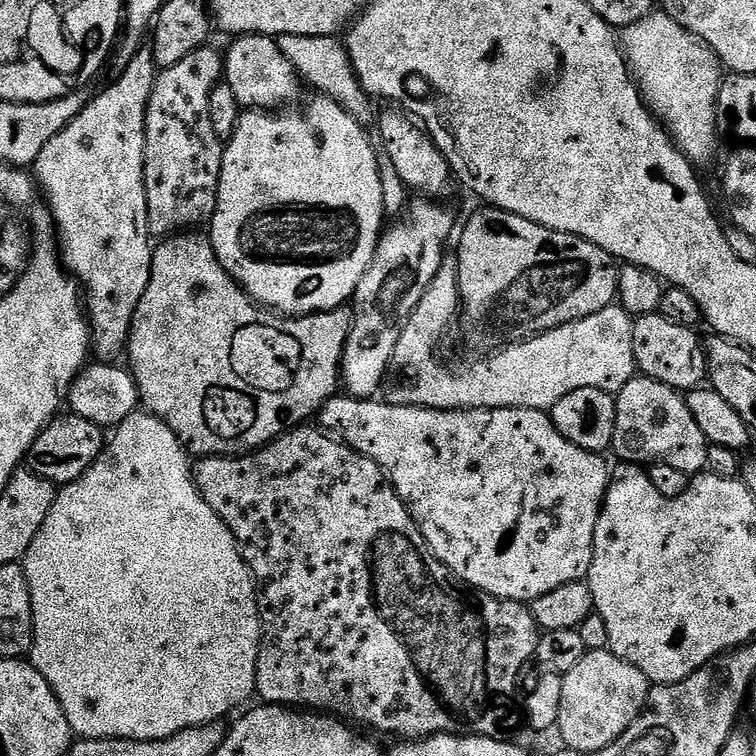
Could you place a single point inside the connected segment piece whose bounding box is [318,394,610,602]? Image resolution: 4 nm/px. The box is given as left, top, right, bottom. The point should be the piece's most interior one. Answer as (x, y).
(507, 503)

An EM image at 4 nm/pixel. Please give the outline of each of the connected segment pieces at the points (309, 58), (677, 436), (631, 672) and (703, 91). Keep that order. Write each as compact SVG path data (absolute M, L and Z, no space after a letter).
M282 35L277 44L285 54L287 61L294 66L296 73L308 85L316 86L316 90L342 105L344 109L357 121L363 124L370 123L374 112L370 110L372 104L370 97L362 90L349 60L347 47L332 36L319 36L318 38L303 38L302 35Z
M633 378L621 392L615 393L615 397L616 421L611 451L616 452L617 461L641 466L665 464L689 474L700 474L707 469L709 442L702 434L698 422L694 422L694 414L690 414L687 399L677 389L657 380Z
M611 650L585 651L574 670L563 673L562 706L558 733L565 745L577 754L594 754L610 746L634 723L648 702L650 682L630 662L618 658Z
M663 10L623 29L622 48L648 107L666 125L676 147L693 165L706 163L716 148L718 152L716 101L722 65L716 53Z

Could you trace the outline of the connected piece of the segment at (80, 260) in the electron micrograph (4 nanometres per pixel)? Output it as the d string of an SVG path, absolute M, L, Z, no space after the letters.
M141 47L119 75L105 92L89 99L78 118L70 121L57 136L50 138L50 142L46 142L34 165L34 179L42 189L42 195L52 211L52 221L56 224L61 261L82 285L90 325L90 352L101 364L116 364L119 356L121 359L127 353L132 319L150 282L154 251L148 230L148 203L144 185L146 110L158 75L151 47Z

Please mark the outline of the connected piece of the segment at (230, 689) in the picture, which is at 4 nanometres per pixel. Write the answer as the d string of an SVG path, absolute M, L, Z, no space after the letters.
M143 410L132 412L130 418L123 420L115 431L111 433L104 451L100 454L100 458L89 466L86 474L82 474L74 482L63 485L57 491L54 506L50 506L50 514L46 514L46 522L42 522L42 530L38 530L38 534L34 534L34 542L30 542L30 550L24 555L22 567L26 574L26 582L30 586L30 602L32 603L32 651L30 653L30 663L32 667L38 670L38 674L42 674L42 678L46 678L46 682L54 690L54 694L70 722L72 731L77 737L85 740L165 740L187 728L197 728L203 724L215 724L223 721L225 719L223 716L227 712L232 712L239 704L246 703L250 698L253 699L256 690L256 663L258 662L261 638L260 611L256 605L256 581L253 580L252 572L242 558L240 547L236 545L234 534L226 526L226 522L222 522L222 518L218 518L218 514L214 514L214 510L210 510L206 498L202 498L202 494L192 477L192 464L190 463L189 453L184 445L180 443L180 439L174 434L174 430L170 430L170 426L166 426L166 422L161 420L159 416L154 416L152 413Z

